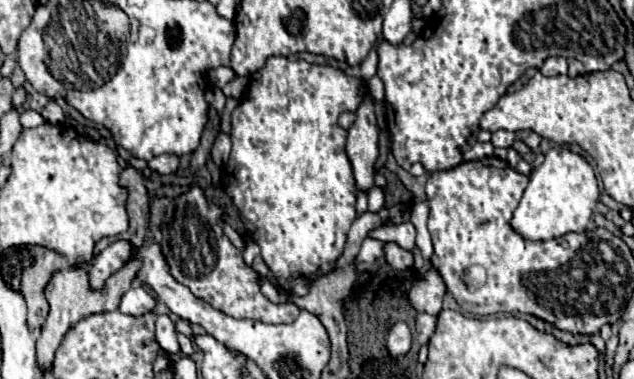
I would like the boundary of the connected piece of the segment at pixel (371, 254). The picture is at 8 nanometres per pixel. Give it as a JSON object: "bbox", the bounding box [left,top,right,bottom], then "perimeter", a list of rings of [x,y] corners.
{"bbox":[355,237,384,266],"perimeter":[[[367,237],[367,240],[363,241],[359,254],[355,256],[355,264],[369,266],[369,263],[373,263],[376,259],[383,257],[384,245],[384,242]]]}

